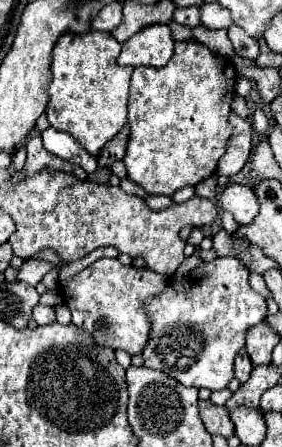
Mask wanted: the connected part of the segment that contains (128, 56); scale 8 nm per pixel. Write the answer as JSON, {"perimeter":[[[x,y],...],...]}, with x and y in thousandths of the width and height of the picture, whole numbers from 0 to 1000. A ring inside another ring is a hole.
{"perimeter":[[[592,54],[521,58],[500,72],[472,76],[422,121],[429,148],[585,148],[613,121],[613,81]]]}

